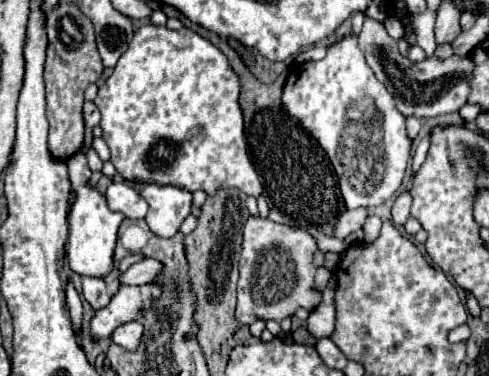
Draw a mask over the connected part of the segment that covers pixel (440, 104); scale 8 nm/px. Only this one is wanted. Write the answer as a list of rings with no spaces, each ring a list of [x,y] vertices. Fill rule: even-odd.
[[[365,17],[363,31],[359,35],[359,49],[363,51],[369,67],[375,77],[387,87],[393,95],[397,109],[405,117],[437,117],[445,113],[459,111],[467,103],[469,79],[471,79],[471,57],[453,55],[445,61],[435,57],[425,59],[419,67],[413,65],[407,57],[401,57],[397,51],[397,41],[391,39],[381,21]]]

